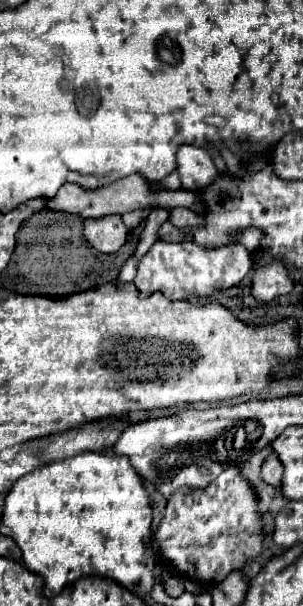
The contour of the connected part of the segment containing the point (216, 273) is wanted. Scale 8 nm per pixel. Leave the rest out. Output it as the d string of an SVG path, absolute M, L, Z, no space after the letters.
M156 241L148 249L148 253L138 261L138 273L134 285L140 297L148 297L154 291L160 291L164 297L172 301L190 299L190 297L212 297L216 291L238 285L250 269L252 269L250 251L240 243L206 249L196 245L194 241L184 241L184 243Z

